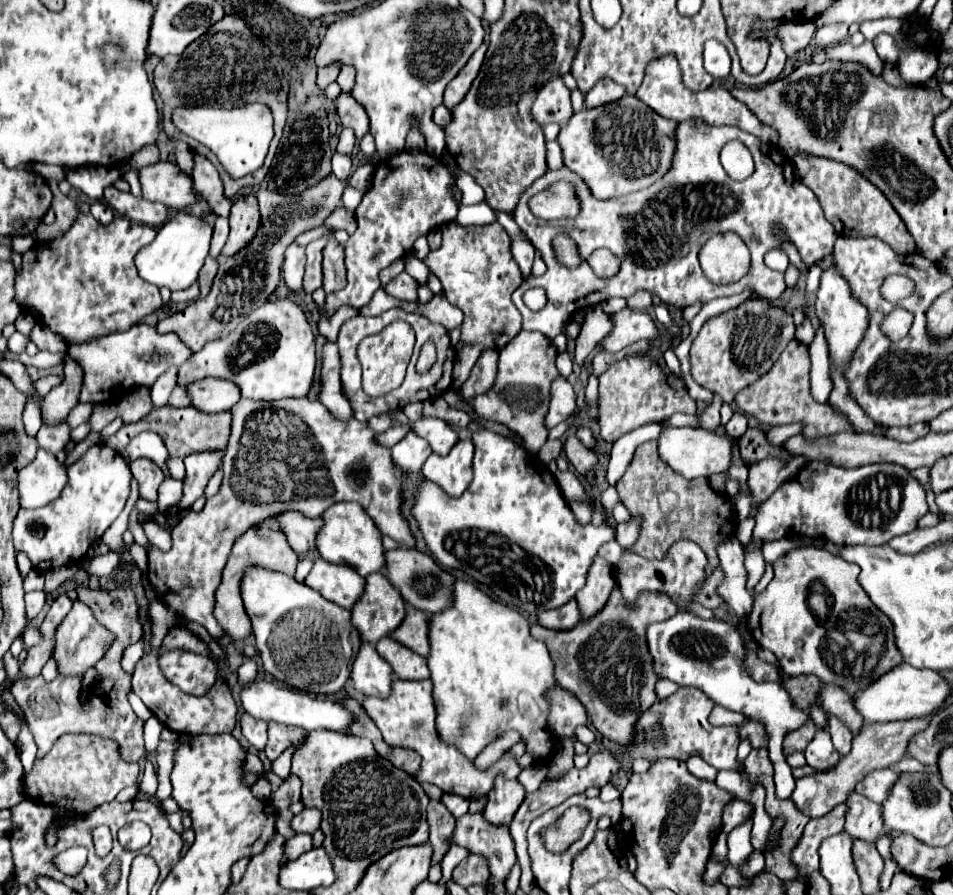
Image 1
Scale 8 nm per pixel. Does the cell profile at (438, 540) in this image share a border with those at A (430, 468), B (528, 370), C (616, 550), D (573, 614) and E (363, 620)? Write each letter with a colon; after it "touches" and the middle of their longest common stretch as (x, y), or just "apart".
A: touches (467, 486)
B: touches (528, 451)
C: touches (603, 544)
D: touches (556, 607)
E: apart

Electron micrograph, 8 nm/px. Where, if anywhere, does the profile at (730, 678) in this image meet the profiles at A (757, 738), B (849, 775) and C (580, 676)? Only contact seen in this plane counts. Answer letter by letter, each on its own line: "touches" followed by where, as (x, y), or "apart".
A: touches (764, 728)
B: touches (794, 788)
C: touches (648, 645)

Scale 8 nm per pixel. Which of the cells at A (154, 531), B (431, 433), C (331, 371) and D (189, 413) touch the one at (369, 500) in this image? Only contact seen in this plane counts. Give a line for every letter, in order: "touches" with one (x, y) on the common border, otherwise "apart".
A: touches (168, 549)
B: apart
C: touches (331, 412)
D: touches (230, 432)

